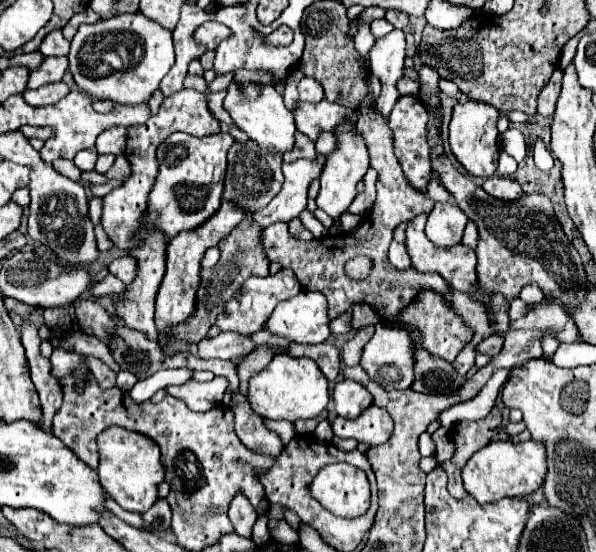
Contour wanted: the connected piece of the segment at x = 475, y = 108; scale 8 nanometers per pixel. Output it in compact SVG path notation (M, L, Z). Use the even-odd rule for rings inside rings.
M466 101L466 103L456 103L452 121L450 121L450 149L454 157L462 163L462 167L476 177L492 177L498 167L498 155L500 155L500 145L498 145L498 121L500 113L486 103L476 103L476 101Z

